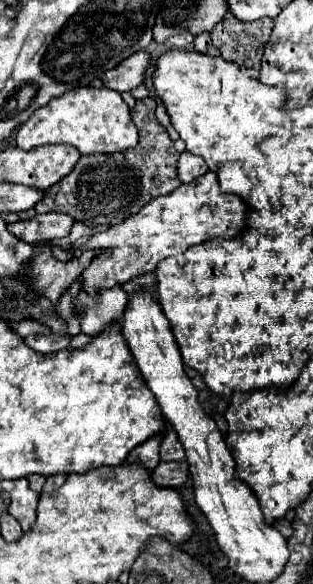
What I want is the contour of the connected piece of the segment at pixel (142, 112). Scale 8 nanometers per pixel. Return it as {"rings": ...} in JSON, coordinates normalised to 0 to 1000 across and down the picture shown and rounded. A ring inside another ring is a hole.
{"rings":[[[460,168],[435,171],[435,182],[415,188],[415,199],[441,219],[447,243],[396,260],[371,264],[281,264],[256,267],[236,291],[179,312],[141,329],[134,346],[109,356],[115,366],[147,363],[198,363],[224,366],[249,380],[275,387],[326,387],[326,384],[383,384],[390,377],[447,363],[486,339],[543,332],[575,318],[562,301],[569,260],[537,233],[537,226],[498,205],[498,171]]]}

